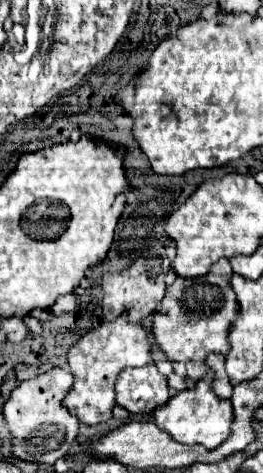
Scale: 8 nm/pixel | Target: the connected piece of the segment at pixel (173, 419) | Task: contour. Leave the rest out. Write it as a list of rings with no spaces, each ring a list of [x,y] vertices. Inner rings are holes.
[[[209,383],[195,385],[193,389],[183,389],[173,395],[163,407],[155,409],[155,423],[159,429],[173,435],[175,441],[193,445],[201,443],[207,449],[219,447],[231,433],[231,425],[235,421],[235,413],[229,399],[219,399]]]

